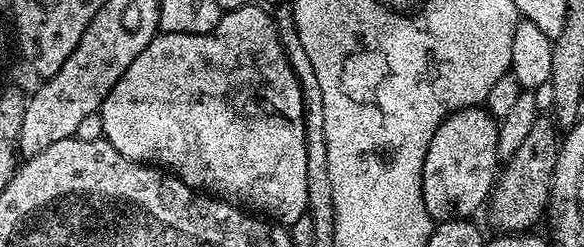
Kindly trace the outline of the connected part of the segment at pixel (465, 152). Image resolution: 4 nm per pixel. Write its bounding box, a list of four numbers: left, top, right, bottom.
[419,106,499,221]

